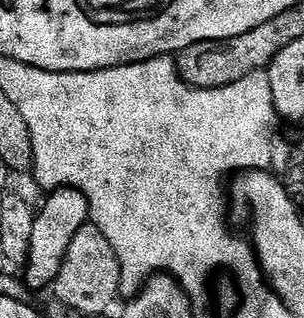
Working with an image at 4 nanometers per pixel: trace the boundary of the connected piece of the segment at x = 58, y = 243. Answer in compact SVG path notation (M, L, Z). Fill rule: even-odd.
M58 187L46 198L43 204L38 204L35 212L33 241L25 264L27 270L25 282L32 292L39 291L42 287L50 288L54 284L55 278L61 273L61 265L69 249L69 241L73 241L77 229L84 227L91 218L89 201L85 201L85 197L77 189Z

